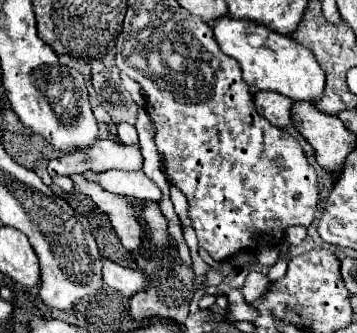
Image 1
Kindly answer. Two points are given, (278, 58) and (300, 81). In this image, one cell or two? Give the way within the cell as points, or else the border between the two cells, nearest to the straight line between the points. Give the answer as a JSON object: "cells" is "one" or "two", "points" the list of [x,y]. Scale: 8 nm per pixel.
{"cells":"one","points":[[291,73]]}

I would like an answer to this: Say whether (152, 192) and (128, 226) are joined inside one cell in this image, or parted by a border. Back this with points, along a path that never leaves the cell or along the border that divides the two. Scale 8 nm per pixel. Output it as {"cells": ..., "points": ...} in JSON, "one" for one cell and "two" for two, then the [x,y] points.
{"cells":"two","points":[[83,173],[85,178],[98,182],[104,190],[119,194],[120,196],[132,197],[140,202]]}

